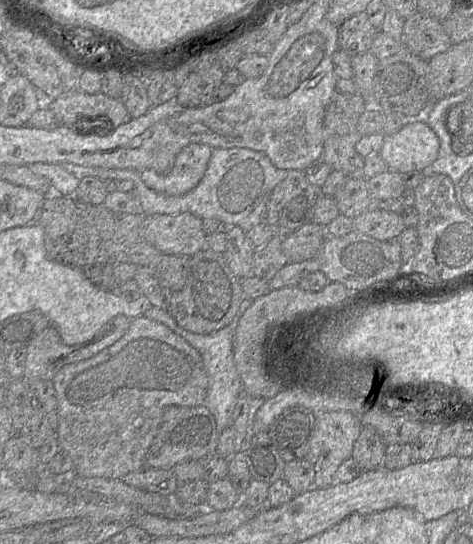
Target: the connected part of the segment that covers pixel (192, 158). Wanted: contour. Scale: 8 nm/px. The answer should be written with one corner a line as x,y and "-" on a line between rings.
203,143
184,147
176,156
174,167
167,175
154,169
140,171
143,182
151,189
171,196
193,190
204,177
213,148

